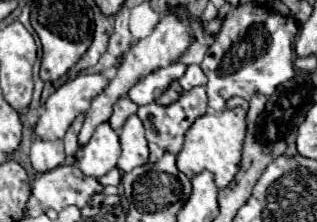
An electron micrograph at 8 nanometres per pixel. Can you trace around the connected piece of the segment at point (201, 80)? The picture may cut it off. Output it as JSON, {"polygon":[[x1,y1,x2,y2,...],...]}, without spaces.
{"polygon":[[190,64,188,66,188,70,186,70,186,74,180,78,180,86,184,88,184,90,192,90,194,86,202,86,202,84,206,84,206,74,202,72,202,68,198,66,198,64]]}

